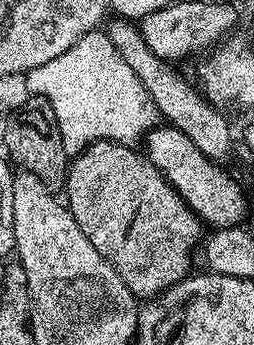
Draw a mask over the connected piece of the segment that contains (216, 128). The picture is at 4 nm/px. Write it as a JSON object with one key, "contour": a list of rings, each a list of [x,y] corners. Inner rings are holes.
{"contour":[[[112,17],[106,23],[105,31],[109,41],[117,50],[125,65],[135,74],[135,78],[148,90],[153,104],[159,110],[164,123],[176,126],[201,152],[205,152],[207,158],[223,160],[223,157],[231,150],[231,126],[222,109],[212,106],[194,85],[191,86],[174,70],[170,61],[158,58],[149,50],[149,44],[145,44],[143,31],[134,21]]]}

